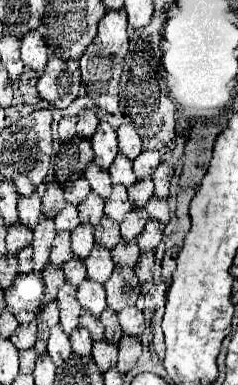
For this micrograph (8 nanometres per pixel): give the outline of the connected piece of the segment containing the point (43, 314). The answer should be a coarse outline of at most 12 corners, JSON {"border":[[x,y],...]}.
{"border":[[58,302],[44,304],[36,316],[38,340],[34,350],[46,350],[48,330],[58,324]]}

